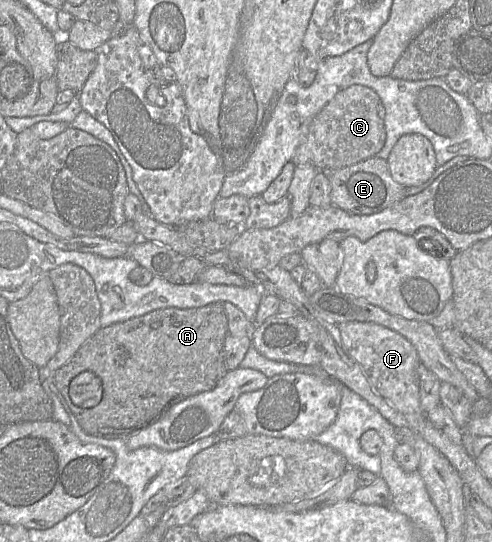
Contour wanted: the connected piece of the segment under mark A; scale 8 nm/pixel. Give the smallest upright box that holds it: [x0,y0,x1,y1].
[55,302,229,438]

